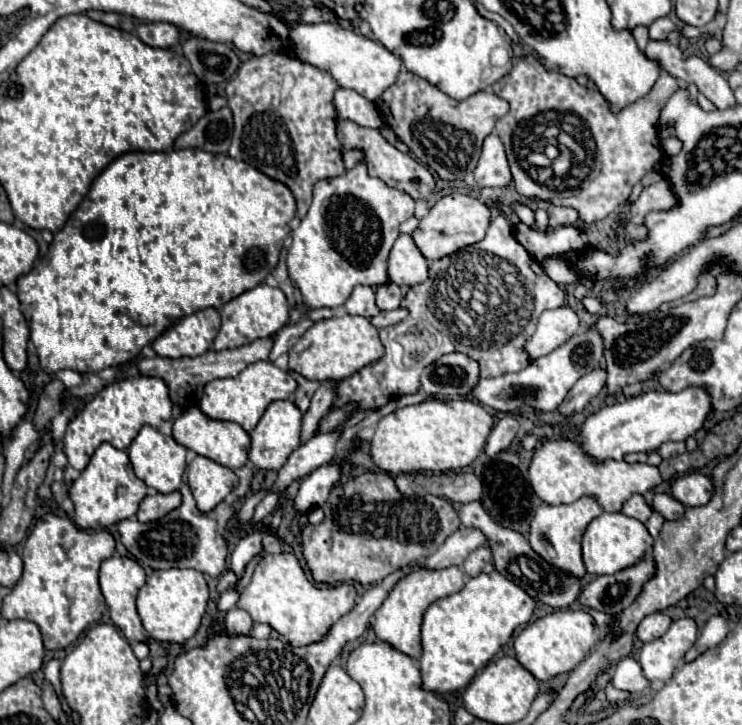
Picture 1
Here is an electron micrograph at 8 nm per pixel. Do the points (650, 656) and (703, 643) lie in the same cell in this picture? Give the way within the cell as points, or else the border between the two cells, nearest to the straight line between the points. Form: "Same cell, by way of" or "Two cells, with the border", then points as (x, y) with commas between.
Two cells, with the border (682, 662), (682, 659), (686, 655), (686, 652), (688, 652), (688, 650), (690, 650), (690, 648), (694, 646), (694, 644), (696, 643), (700, 630)

